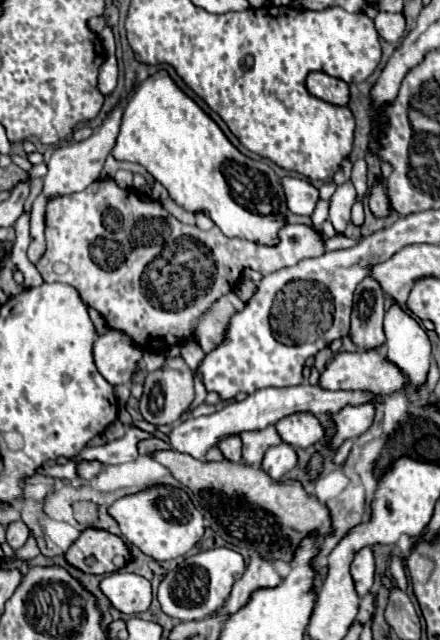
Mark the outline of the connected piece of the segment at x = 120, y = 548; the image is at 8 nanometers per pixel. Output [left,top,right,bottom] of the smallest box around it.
[66,528,132,574]

